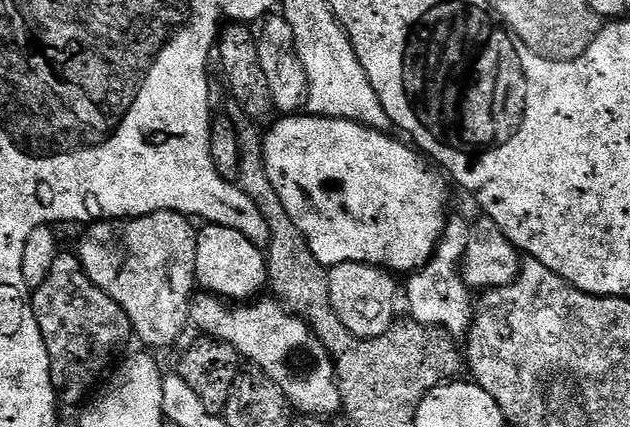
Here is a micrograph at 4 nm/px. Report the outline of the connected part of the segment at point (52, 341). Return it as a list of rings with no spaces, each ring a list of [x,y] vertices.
[[[61,251],[56,255],[50,265],[50,274],[46,274],[46,282],[35,288],[30,299],[46,342],[46,350],[50,354],[52,384],[56,388],[57,401],[61,405],[79,405],[109,371],[113,363],[112,355],[127,342],[128,336],[130,340],[133,335],[130,322],[122,306],[118,306],[110,294],[98,290],[98,286],[90,282],[80,264],[79,255],[73,253],[71,256]]]

